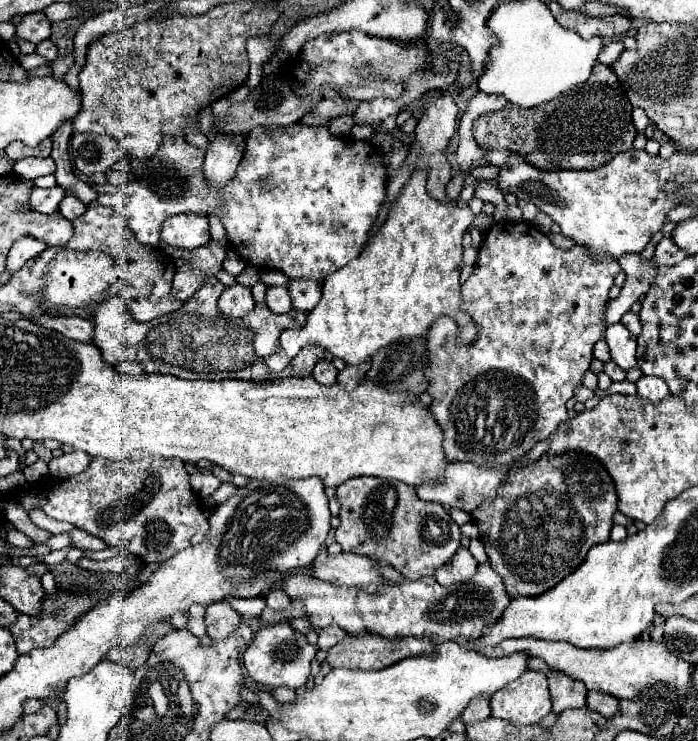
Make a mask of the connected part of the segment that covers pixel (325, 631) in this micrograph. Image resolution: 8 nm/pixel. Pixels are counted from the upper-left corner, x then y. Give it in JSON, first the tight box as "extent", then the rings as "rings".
{"extent":[318,626,346,648],"rings":[[[328,626],[318,630],[318,648],[332,648],[334,644],[338,644],[342,638],[346,636],[346,632],[338,626]]]}

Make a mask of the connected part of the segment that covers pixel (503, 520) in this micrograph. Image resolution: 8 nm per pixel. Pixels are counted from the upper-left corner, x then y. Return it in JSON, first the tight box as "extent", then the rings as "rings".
{"extent":[472,452,618,598],"rings":[[[568,452],[552,460],[542,456],[538,462],[516,470],[518,472],[510,472],[492,502],[480,504],[472,510],[472,520],[480,530],[480,540],[486,546],[492,570],[498,572],[504,580],[506,592],[512,598],[540,596],[572,574],[584,562],[586,552],[594,544],[602,544],[610,538],[612,514],[616,512],[618,498],[612,478],[604,466],[588,454]]]}

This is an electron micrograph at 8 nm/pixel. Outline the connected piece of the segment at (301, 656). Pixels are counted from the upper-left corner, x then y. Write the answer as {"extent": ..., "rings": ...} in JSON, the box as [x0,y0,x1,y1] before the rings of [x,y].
{"extent":[242,622,318,690],"rings":[[[278,622],[278,624],[262,626],[260,630],[256,630],[256,634],[252,638],[252,644],[244,652],[242,660],[244,660],[244,666],[248,670],[248,676],[254,682],[264,684],[268,688],[288,686],[288,688],[296,690],[302,684],[306,684],[306,680],[310,676],[310,662],[312,662],[316,652],[318,652],[316,646],[308,644],[304,634],[294,632],[288,626],[288,622]]]}

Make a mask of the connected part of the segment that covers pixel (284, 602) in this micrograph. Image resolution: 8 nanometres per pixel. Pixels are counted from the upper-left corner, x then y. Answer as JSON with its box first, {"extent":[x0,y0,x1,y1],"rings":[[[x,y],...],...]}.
{"extent":[266,588,290,610],"rings":[[[276,588],[276,590],[272,590],[272,592],[266,596],[266,602],[268,602],[268,606],[274,608],[274,610],[284,610],[284,608],[290,604],[290,598],[286,596],[284,590]]]}

